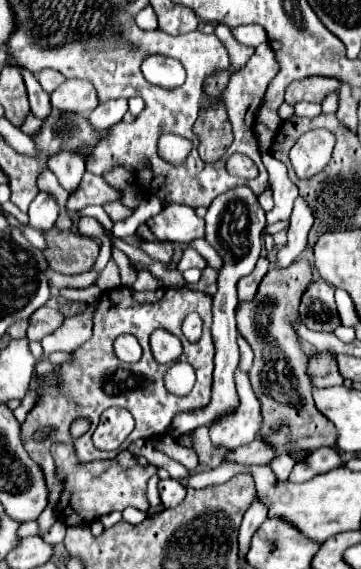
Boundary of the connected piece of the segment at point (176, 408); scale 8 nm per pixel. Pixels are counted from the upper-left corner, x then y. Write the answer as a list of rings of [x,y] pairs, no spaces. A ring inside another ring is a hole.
[[[124,288],[124,298],[120,298],[120,300],[116,298],[116,290],[100,296],[100,302],[96,306],[96,316],[94,316],[94,336],[88,342],[84,342],[76,352],[72,352],[72,358],[74,358],[72,362],[66,362],[52,376],[52,382],[56,382],[62,388],[62,394],[52,384],[40,380],[40,386],[44,388],[44,398],[36,404],[36,408],[28,414],[26,422],[22,424],[24,448],[42,466],[42,470],[46,474],[46,484],[50,490],[48,502],[58,500],[62,494],[62,488],[64,488],[64,482],[54,474],[56,468],[54,468],[54,460],[50,458],[50,444],[52,442],[70,442],[72,438],[70,438],[68,428],[74,420],[78,420],[78,418],[90,420],[88,434],[84,434],[80,438],[80,462],[92,462],[94,456],[110,458],[110,456],[100,456],[102,452],[94,450],[94,444],[92,444],[92,434],[100,422],[100,414],[106,408],[120,406],[120,408],[126,408],[134,416],[135,428],[120,446],[120,450],[124,450],[124,448],[128,448],[128,444],[132,440],[138,440],[138,438],[146,440],[146,438],[164,434],[170,428],[170,422],[178,412],[198,410],[210,402],[214,370],[214,342],[212,342],[210,326],[212,326],[212,296],[190,290],[190,288],[168,288],[168,290],[158,288],[154,292],[134,292],[132,288]],[[188,312],[198,312],[204,320],[204,334],[202,334],[200,342],[196,342],[196,344],[188,342],[180,330],[182,320]],[[156,328],[174,332],[182,340],[184,352],[182,352],[180,360],[188,362],[196,370],[196,384],[194,384],[192,392],[186,394],[184,398],[178,398],[166,390],[164,372],[170,366],[158,364],[150,352],[148,338]],[[120,334],[132,334],[138,338],[140,346],[144,348],[140,362],[126,364],[116,358],[112,344]],[[44,426],[54,428],[50,440],[34,442],[32,434]]]

